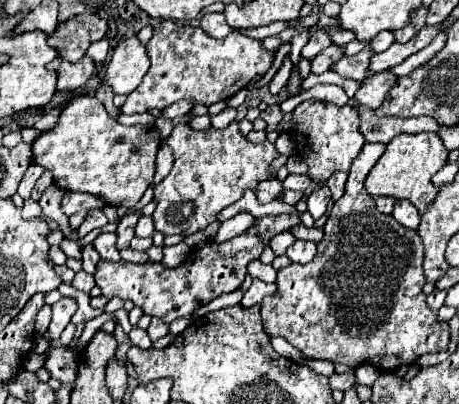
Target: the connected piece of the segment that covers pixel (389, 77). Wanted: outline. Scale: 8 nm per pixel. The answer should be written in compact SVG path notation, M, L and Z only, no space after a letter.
M380 71L380 73L372 73L370 77L366 77L360 83L360 89L356 91L354 99L360 105L366 105L370 109L378 109L380 103L386 99L388 91L394 87L394 83L398 81L398 77L392 71Z

